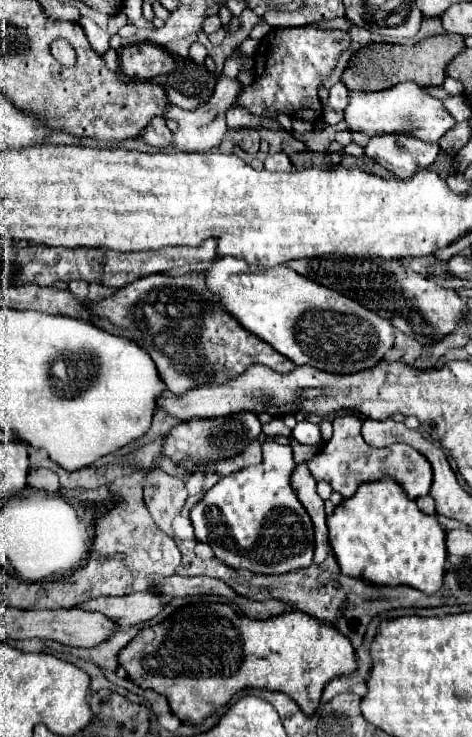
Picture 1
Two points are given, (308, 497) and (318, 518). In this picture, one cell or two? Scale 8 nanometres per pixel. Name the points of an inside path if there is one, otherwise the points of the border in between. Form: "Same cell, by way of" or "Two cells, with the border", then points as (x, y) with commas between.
Same cell, by way of (315, 506)

